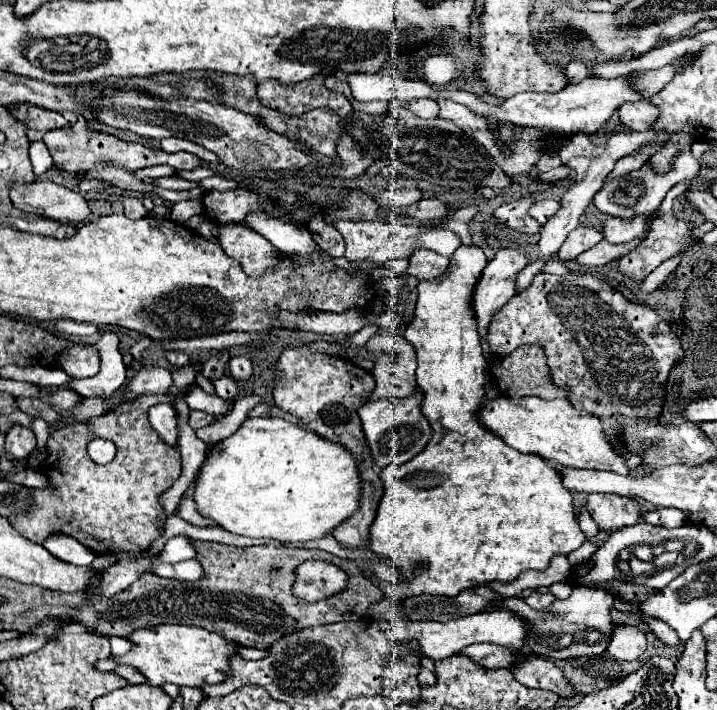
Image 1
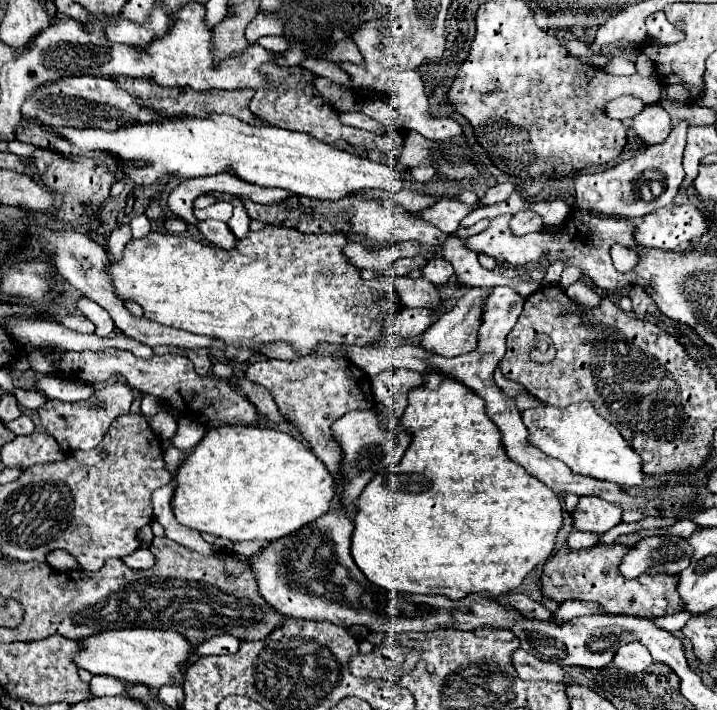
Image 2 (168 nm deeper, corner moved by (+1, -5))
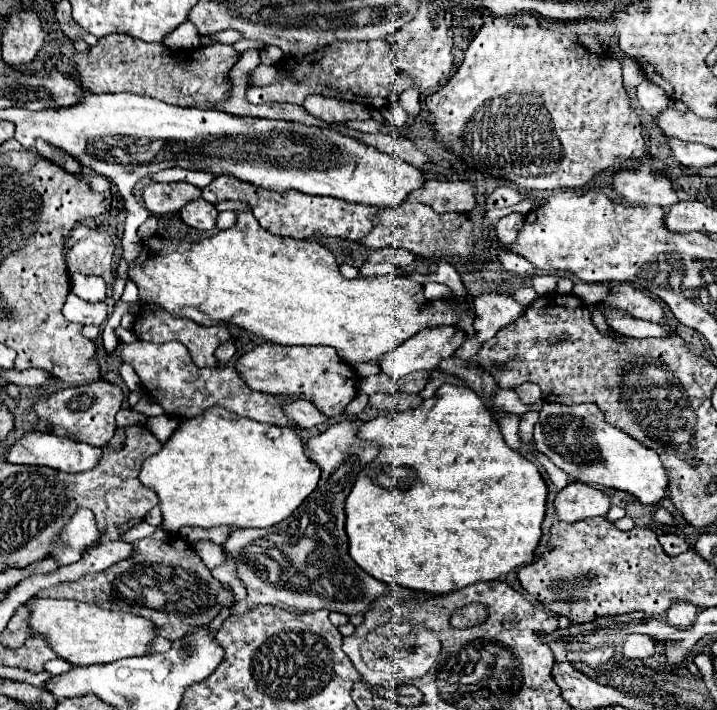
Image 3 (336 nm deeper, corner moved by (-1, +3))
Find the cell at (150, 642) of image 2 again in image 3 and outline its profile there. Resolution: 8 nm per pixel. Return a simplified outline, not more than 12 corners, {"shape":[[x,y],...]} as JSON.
{"shape":[[31,600],[29,626],[71,664],[147,656],[153,622]]}

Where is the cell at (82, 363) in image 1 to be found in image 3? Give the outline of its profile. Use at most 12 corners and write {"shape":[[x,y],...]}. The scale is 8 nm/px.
{"shape":[[119,342],[145,392],[181,418],[223,406],[291,426],[289,396],[251,390],[229,364],[197,368],[181,342]]}

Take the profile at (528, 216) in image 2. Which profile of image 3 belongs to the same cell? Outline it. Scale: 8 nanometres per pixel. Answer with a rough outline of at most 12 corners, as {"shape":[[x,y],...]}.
{"shape":[[511,212],[497,222],[503,248],[515,242],[525,216]]}

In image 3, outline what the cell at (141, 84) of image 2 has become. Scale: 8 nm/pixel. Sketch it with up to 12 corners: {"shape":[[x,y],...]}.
{"shape":[[109,34],[73,54],[93,94],[177,106],[229,98],[229,44],[169,50]]}

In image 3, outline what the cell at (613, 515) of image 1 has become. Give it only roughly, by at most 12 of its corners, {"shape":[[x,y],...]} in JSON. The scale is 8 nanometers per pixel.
{"shape":[[583,482],[555,498],[557,518],[569,524],[607,516],[609,496]]}

